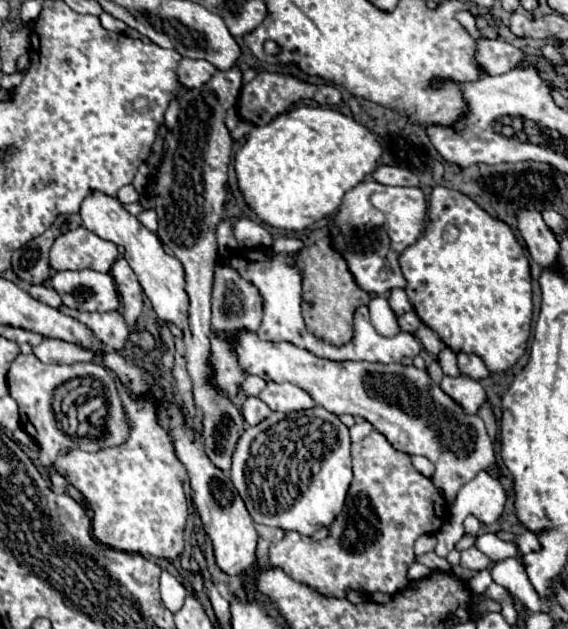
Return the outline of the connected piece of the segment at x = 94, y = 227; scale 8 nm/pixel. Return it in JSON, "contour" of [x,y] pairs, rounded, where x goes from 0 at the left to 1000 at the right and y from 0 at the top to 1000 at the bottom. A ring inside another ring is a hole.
{"contour":[[[162,304],[144,320],[141,342],[144,342],[144,355],[151,364],[158,364],[162,370],[169,370],[173,377],[180,377],[187,383],[197,383],[197,386],[218,393],[218,412],[229,418],[232,431],[239,434],[278,507],[299,510],[299,514],[313,517],[317,523],[324,523],[331,517],[331,469],[324,463],[320,418],[310,409],[292,405],[282,380],[268,367],[250,361],[246,351],[236,342],[229,342],[204,313],[190,313],[176,304]]]}

